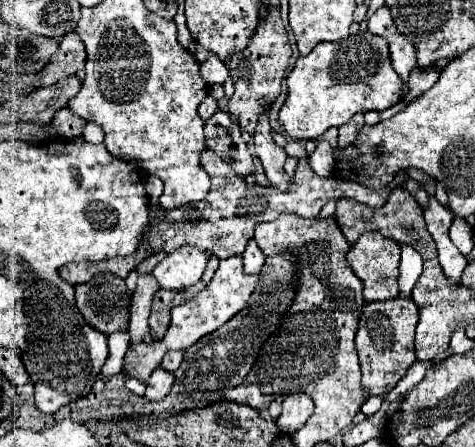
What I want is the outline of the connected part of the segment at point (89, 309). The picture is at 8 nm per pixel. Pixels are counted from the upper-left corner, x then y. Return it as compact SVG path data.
M97 274L91 282L75 286L75 296L77 296L77 308L93 328L103 332L105 336L121 328L121 296L127 296L123 280L111 274Z

